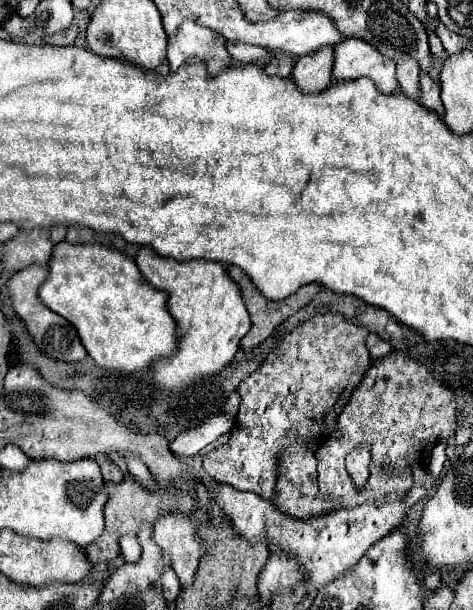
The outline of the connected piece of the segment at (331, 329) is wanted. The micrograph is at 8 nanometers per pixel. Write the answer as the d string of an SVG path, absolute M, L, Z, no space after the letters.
M340 313L314 315L292 329L292 333L284 335L280 345L270 351L262 365L238 385L240 411L230 431L230 439L224 443L228 447L222 447L220 451L208 451L204 455L204 471L220 483L228 483L240 491L254 491L264 499L272 499L276 493L280 453L284 453L294 443L322 445L332 435L332 431L336 431L340 411L372 365L370 353L366 349L366 337L368 331L364 327L354 325Z

